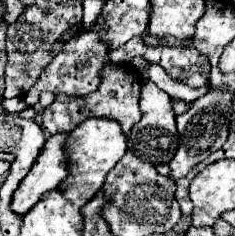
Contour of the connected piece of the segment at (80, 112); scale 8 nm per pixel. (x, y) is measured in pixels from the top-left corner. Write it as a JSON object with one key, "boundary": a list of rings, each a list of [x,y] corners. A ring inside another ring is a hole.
{"boundary":[[[109,63],[103,69],[103,79],[101,85],[95,93],[87,95],[87,97],[69,97],[69,95],[55,95],[55,101],[43,109],[43,127],[45,131],[49,131],[51,135],[55,133],[71,133],[81,121],[89,119],[89,117],[105,117],[105,119],[113,119],[121,125],[123,133],[129,135],[131,127],[141,119],[141,111],[139,111],[139,89],[141,89],[141,75],[127,65],[117,65],[117,63]]]}

